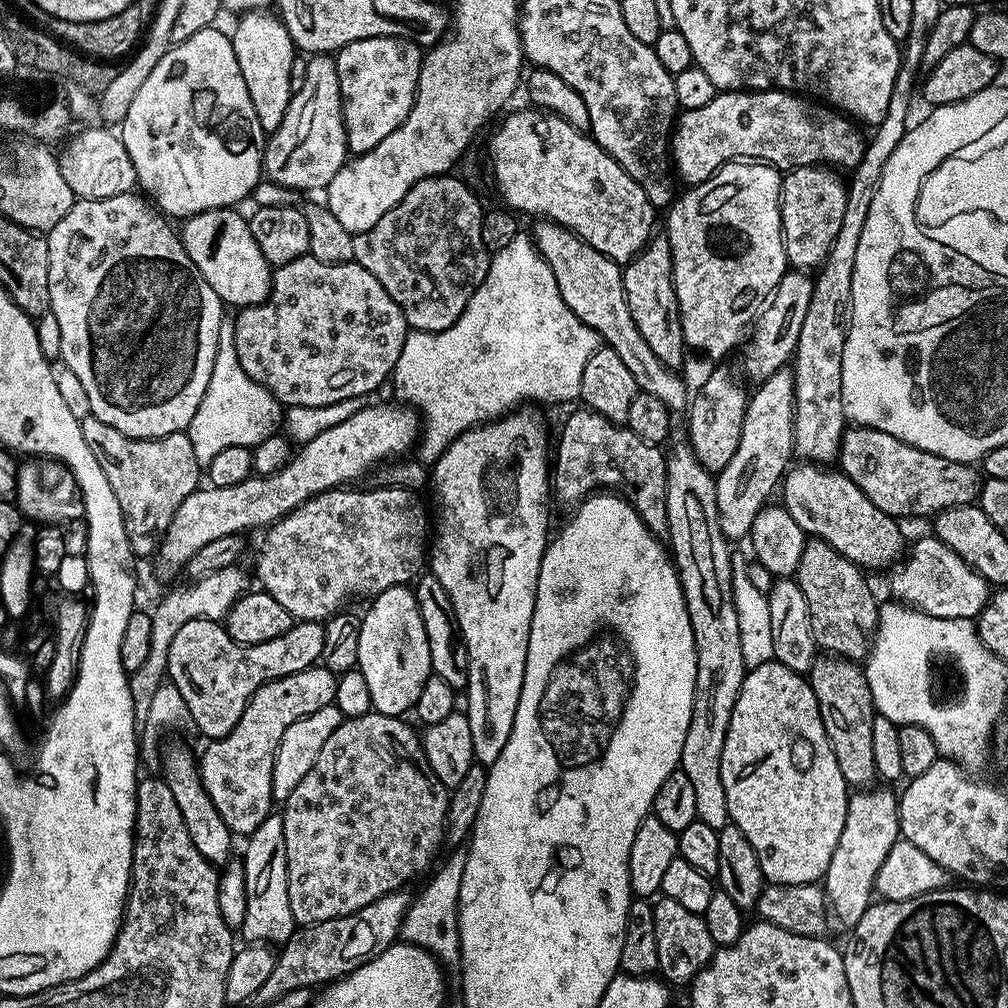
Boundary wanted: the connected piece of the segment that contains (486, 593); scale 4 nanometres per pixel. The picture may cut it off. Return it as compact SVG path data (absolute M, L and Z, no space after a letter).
M513 410L498 420L466 430L450 442L448 449L430 468L430 489L436 499L434 535L430 540L430 572L442 582L446 594L450 594L450 602L454 602L454 614L458 614L458 626L468 651L466 715L474 738L475 763L485 766L491 766L498 754L502 754L502 746L506 746L514 726L526 670L538 574L550 539L550 440L548 444L548 432L543 422L534 413L524 411L528 410Z

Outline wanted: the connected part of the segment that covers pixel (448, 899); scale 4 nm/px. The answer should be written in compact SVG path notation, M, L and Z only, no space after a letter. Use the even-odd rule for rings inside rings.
M456 850L453 852L456 853L444 865L441 863L431 873L432 881L409 903L408 912L404 915L404 921L400 927L400 936L407 943L424 948L448 970L451 968L456 970L460 966L458 890L462 890L462 870L466 870L466 858L468 857L467 851Z

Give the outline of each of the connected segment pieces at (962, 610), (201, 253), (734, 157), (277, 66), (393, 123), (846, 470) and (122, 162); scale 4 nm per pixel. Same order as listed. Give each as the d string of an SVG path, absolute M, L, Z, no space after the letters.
M928 534L913 544L911 541L906 555L891 572L892 577L889 578L888 584L896 595L893 597L899 603L918 612L930 614L934 618L975 621L980 611L988 604L988 579L973 570L962 558L958 558L958 554L954 554L954 550L950 550L950 546L946 546L934 534Z
M235 207L215 208L187 217L178 228L181 243L184 244L190 262L206 278L210 290L218 294L221 304L239 310L261 304L272 289L273 265L262 258L254 234L250 234L245 213L236 212Z
M788 90L771 92L721 92L706 106L698 110L681 111L670 137L670 160L677 177L685 180L685 185L695 186L706 182L724 164L733 162L763 162L781 170L791 170L802 166L831 166L833 169L853 170L862 162L866 145L865 137L860 137L861 129L849 117L817 102L793 94Z
M268 10L246 12L239 17L236 29L230 35L234 54L238 58L238 70L242 70L242 78L246 81L246 90L250 90L250 102L254 102L254 114L258 114L259 125L265 134L271 134L282 126L282 118L286 118L288 103L292 101L290 90L290 66L298 55L286 30L284 21L279 15Z
M379 36L350 42L350 46L335 53L334 59L348 151L352 156L361 156L406 122L416 97L422 49L404 36Z
M859 426L845 427L844 436L840 439L838 468L839 471L850 478L850 482L854 482L854 486L858 486L858 490L862 490L862 494L866 494L866 498L870 498L870 502L874 502L874 506L878 506L878 510L882 510L887 516L895 516L897 518L903 518L903 516L928 516L928 518L932 518L935 517L937 512L944 512L948 508L961 508L967 504L976 504L982 483L981 473L973 465L954 462L950 458L942 458L938 454L930 454L930 450L918 450L918 446L910 446L906 442L894 438L894 434L886 434L882 430L861 428Z
M96 126L85 127L88 129L76 136L74 134L62 146L65 146L63 150L59 151L57 160L62 178L69 183L70 190L74 191L77 199L101 200L133 191L137 187L136 175L130 156L126 153L125 144L117 133L107 127L92 127Z

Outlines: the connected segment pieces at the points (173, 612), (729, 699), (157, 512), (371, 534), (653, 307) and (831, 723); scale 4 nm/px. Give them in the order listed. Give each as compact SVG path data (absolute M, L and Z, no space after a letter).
M240 566L222 568L214 574L193 579L188 583L192 584L186 585L185 588L174 589L169 596L164 596L157 602L156 609L151 609L150 655L146 658L142 670L131 673L128 678L137 721L144 721L150 710L150 701L153 700L154 694L158 694L162 690L163 684L160 683L165 683L166 680L170 642L174 642L178 630L182 630L182 626L186 626L186 622L195 620L223 621L234 606L236 599L243 596L246 591L244 572Z
M681 442L677 448L667 449L666 459L666 518L668 519L667 539L670 543L670 555L680 576L680 585L686 598L686 606L690 614L690 626L694 630L694 646L696 647L696 693L690 726L686 730L686 742L682 746L680 768L683 769L690 783L694 786L696 819L717 830L729 824L728 807L726 806L726 790L722 786L720 759L722 746L726 742L726 730L730 726L730 714L734 710L734 702L740 693L744 681L745 667L742 662L742 645L738 638L738 610L734 610L734 594L732 593L732 558L730 541L719 528L718 502L715 501L716 476L708 472L692 453L692 446Z
M91 414L81 415L79 421L82 438L86 438L90 454L98 458L98 466L102 466L102 474L106 474L110 481L110 490L114 490L114 498L118 498L118 506L122 506L126 538L132 547L133 557L151 557L157 551L164 531L170 526L178 506L182 506L182 502L186 502L186 498L190 498L190 494L202 484L202 466L196 461L194 446L190 446L187 431L166 434L153 440L139 440L114 430L114 426L106 426L106 422Z
M396 485L371 487L364 488L361 492L351 492L353 489L348 486L332 488L328 492L323 492L314 498L310 498L301 508L296 508L290 514L286 514L263 533L263 536L265 536L264 541L260 544L260 557L256 560L256 576L260 579L259 587L263 591L269 592L274 598L274 602L278 602L289 612L293 621L318 620L327 622L347 605L344 604L347 600L352 600L355 596L365 596L365 598L377 596L382 590L393 588L395 585L411 583L421 573L422 569L420 568L423 562L425 565L428 554L430 516L429 513L427 516L421 500L417 497L419 495L413 489L402 488Z
M653 234L648 240L648 245L629 264L623 265L622 275L626 302L630 306L630 318L634 318L638 334L646 338L658 362L662 362L667 368L680 370L684 364L686 345L682 334L678 298L674 290L672 251L667 235Z
M828 654L823 658L816 660L806 679L814 690L814 698L818 698L822 726L834 750L834 758L838 758L838 770L842 770L842 778L853 789L860 790L877 779L871 728L878 713L872 701L863 667L859 663L841 659L836 655Z

